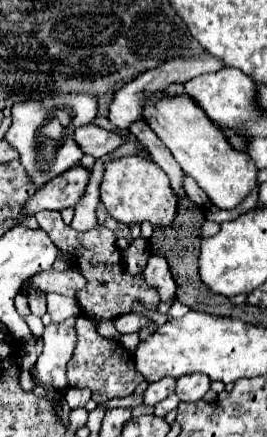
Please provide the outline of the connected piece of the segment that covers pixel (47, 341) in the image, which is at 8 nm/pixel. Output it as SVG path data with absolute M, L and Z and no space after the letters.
M69 317L61 323L49 323L41 335L43 353L37 359L37 377L53 389L67 389L69 385L65 367L77 343L75 319L77 317Z

